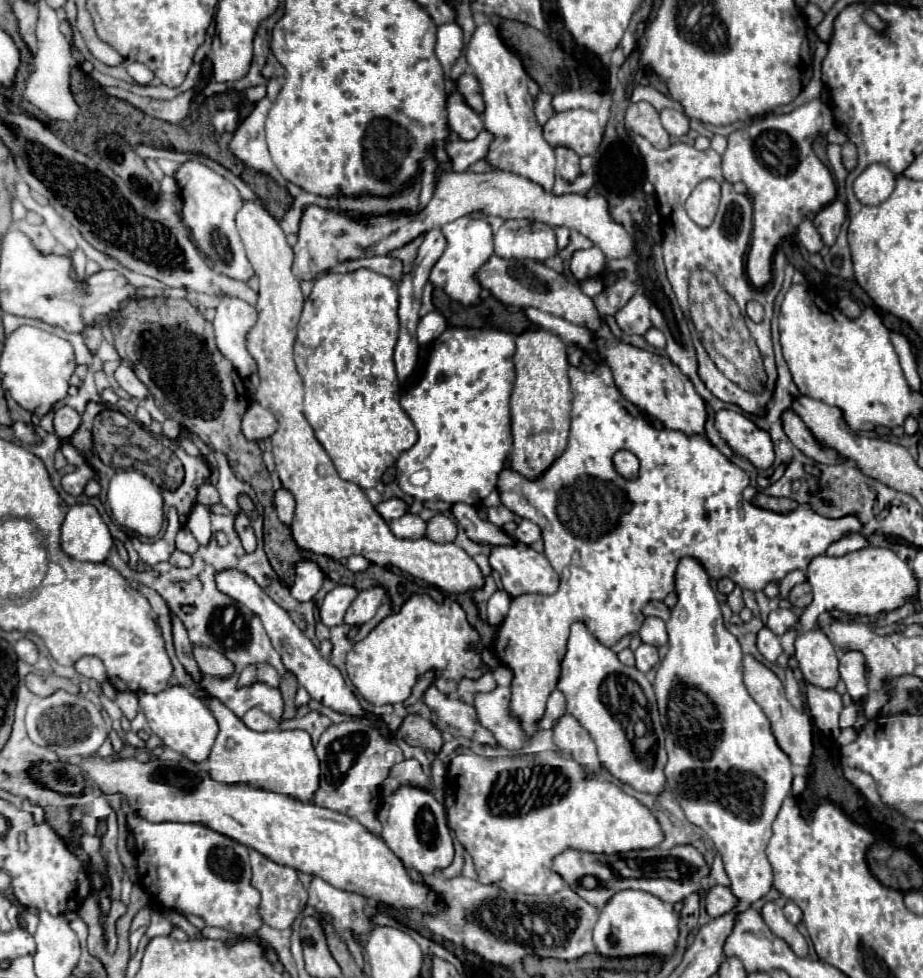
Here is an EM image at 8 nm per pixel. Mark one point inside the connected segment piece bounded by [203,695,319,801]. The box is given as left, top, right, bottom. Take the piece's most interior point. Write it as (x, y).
(284, 762)

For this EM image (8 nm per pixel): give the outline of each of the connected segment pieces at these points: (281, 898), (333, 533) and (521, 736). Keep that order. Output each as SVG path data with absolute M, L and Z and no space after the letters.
M251 849L251 867L253 867L253 887L259 889L261 893L261 905L259 905L259 915L261 919L275 929L287 929L293 925L293 921L297 919L297 915L303 911L305 903L307 903L307 891L303 887L303 883L297 877L297 871L293 867L285 867L285 865L277 865L275 861L267 859L265 855L261 855L259 851Z
M259 201L243 203L237 213L237 229L247 249L247 259L259 277L259 301L255 307L259 319L247 335L247 347L259 365L257 373L261 377L261 385L257 387L257 401L261 407L275 409L271 413L279 421L271 443L281 483L295 495L297 501L291 523L295 543L301 549L327 555L337 561L357 553L377 565L399 567L401 571L439 587L443 593L467 593L481 587L481 569L461 547L455 543L435 543L427 537L415 541L395 537L373 507L382 501L381 494L375 488L363 491L355 483L343 481L337 475L331 457L325 453L303 415L303 381L293 363L293 345L305 299L299 279L291 273L293 249L285 241L285 233L279 223Z
M499 685L491 693L477 693L475 695L475 709L477 709L481 725L487 727L495 735L495 739L499 741L499 745L503 749L517 751L517 749L521 749L525 745L525 741L527 741L525 731L521 729L521 725L517 725L517 717L513 717L513 713L509 713L509 687Z

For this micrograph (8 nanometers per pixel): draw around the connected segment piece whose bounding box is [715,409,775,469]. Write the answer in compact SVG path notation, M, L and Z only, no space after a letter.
M729 409L715 413L715 427L735 453L751 461L757 469L769 469L773 465L775 453L769 433L743 413Z

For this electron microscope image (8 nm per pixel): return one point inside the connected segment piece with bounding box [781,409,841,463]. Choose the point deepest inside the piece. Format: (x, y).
(795, 429)

